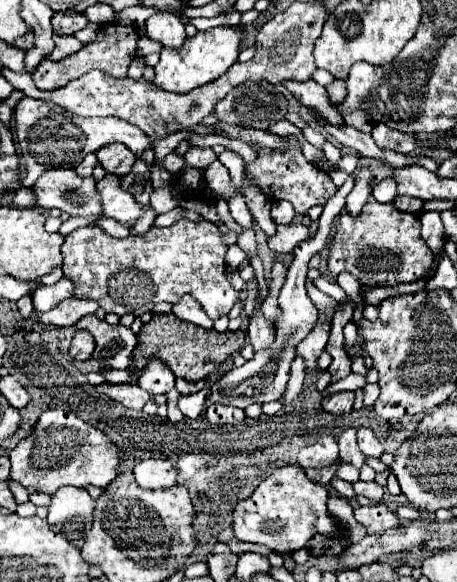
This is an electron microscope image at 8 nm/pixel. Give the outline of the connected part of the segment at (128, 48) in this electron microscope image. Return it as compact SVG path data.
M105 24L99 32L99 38L95 42L83 46L79 52L59 60L59 62L45 58L37 66L37 70L33 74L33 82L39 90L57 90L57 88L63 88L67 82L87 74L93 68L97 68L105 74L111 74L115 78L125 78L127 76L127 66L135 58L135 52L137 52L137 40L139 40L139 36L137 36L137 30L133 26L117 24L117 28L115 28L115 24Z

